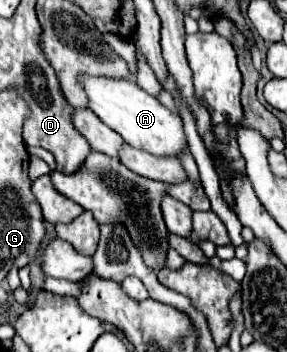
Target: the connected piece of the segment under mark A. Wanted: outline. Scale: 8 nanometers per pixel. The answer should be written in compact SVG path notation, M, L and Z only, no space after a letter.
M82 75L86 95L90 99L90 109L104 121L110 129L122 135L122 139L134 149L142 149L156 157L178 157L188 149L186 133L182 127L182 117L166 109L158 99L140 89L134 81L110 79L110 77L86 77Z

